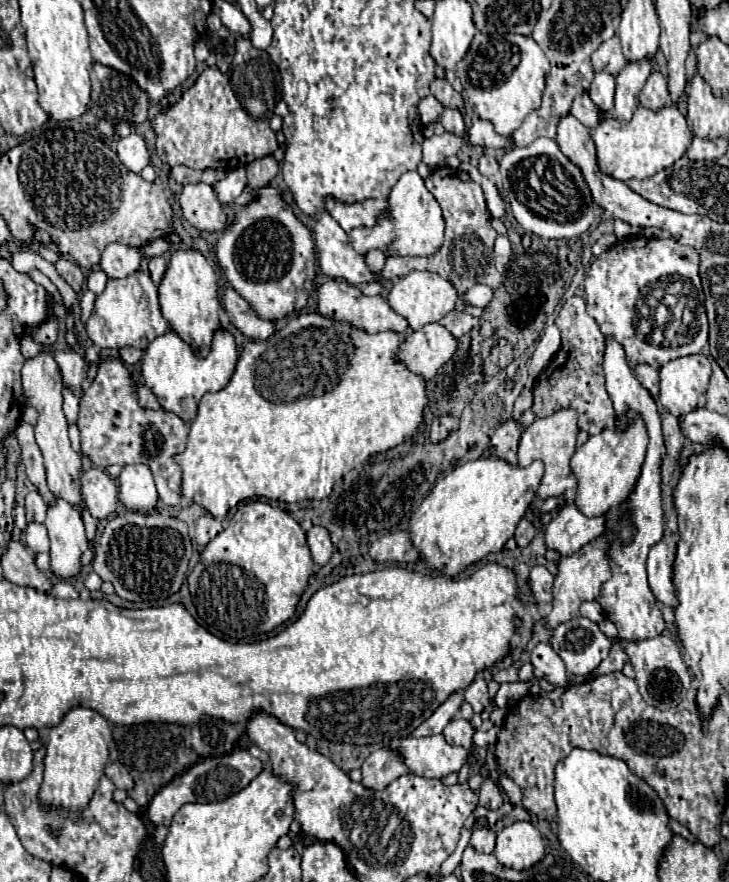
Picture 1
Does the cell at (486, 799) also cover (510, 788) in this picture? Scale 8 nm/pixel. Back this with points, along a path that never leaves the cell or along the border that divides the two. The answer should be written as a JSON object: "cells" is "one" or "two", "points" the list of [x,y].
{"cells":"two","points":[[498,785],[502,789],[502,792],[505,795],[506,799]]}

